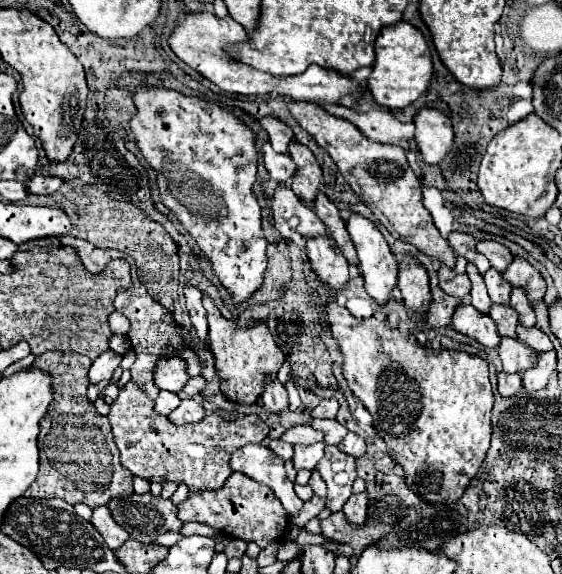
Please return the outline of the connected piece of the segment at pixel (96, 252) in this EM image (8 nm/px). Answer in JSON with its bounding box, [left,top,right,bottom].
[59,235,129,274]

